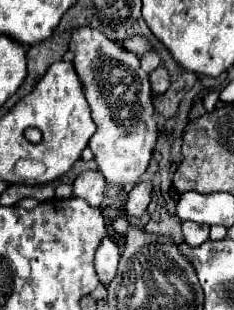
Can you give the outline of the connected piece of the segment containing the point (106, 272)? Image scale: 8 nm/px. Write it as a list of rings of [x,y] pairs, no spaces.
[[[105,237],[95,253],[95,267],[101,285],[107,289],[107,285],[113,281],[117,275],[117,265],[119,265],[119,249],[113,243],[111,237]]]

